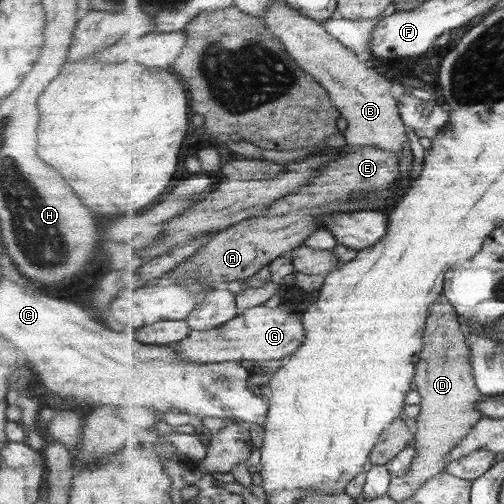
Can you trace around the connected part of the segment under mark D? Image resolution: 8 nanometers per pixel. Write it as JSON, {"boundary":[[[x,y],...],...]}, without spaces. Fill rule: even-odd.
{"boundary":[[[444,293],[431,307],[423,340],[424,349],[421,350],[413,378],[422,398],[420,413],[415,417],[416,453],[410,471],[392,478],[388,495],[397,502],[413,498],[430,478],[445,471],[448,454],[462,443],[484,417],[478,406],[486,396],[476,384],[465,324]]]}

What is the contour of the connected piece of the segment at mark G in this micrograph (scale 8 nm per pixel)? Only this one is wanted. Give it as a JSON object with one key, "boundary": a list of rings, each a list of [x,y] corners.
{"boundary":[[[279,304],[277,307],[268,308],[264,305],[248,308],[244,313],[233,318],[223,326],[211,330],[192,330],[192,333],[180,343],[173,346],[178,350],[180,359],[184,361],[199,361],[200,363],[220,363],[227,361],[253,360],[256,363],[265,360],[287,360],[302,344],[306,342],[306,328],[302,321],[302,313],[295,312],[291,305]]]}

